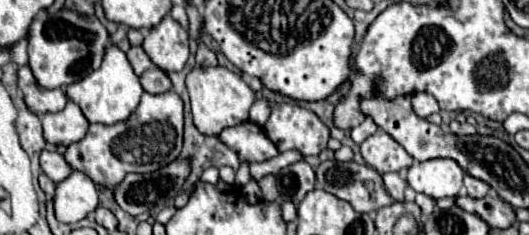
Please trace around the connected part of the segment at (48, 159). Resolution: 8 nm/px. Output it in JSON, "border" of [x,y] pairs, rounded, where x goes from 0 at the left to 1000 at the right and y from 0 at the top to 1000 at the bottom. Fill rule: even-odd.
{"border":[[[83,638],[79,664],[76,664],[76,706],[79,706],[83,740],[91,757],[98,757],[106,783],[125,766],[140,732],[113,647],[91,647],[91,638]]]}

